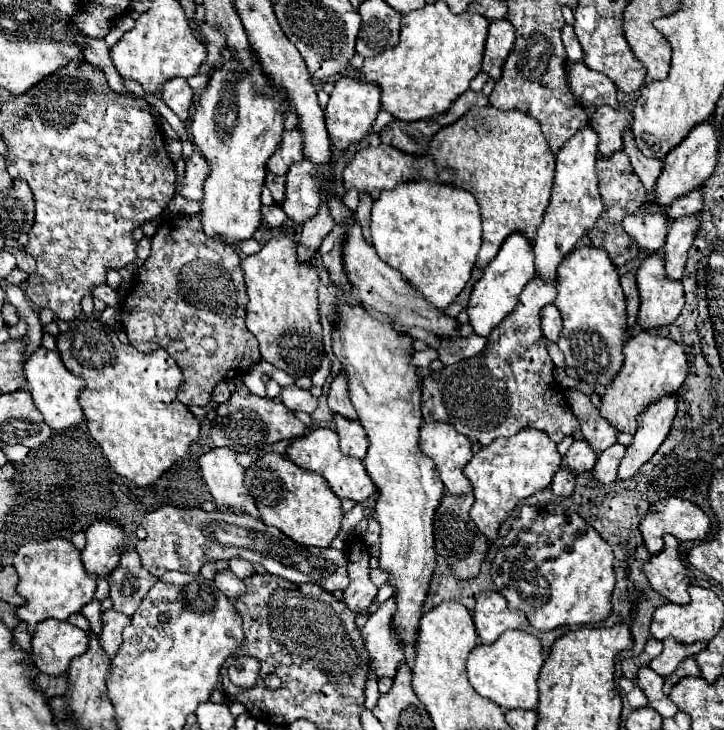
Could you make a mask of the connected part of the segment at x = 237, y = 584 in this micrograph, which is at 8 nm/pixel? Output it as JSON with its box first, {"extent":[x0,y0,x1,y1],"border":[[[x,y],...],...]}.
{"extent":[214,570,246,598],"border":[[[222,570],[220,574],[216,574],[214,584],[226,598],[236,598],[246,592],[246,584],[240,578],[236,578],[230,570]]]}

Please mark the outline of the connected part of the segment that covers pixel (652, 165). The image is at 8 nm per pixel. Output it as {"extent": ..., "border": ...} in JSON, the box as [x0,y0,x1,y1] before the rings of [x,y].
{"extent":[622,130,662,200],"border":[[[624,130],[622,138],[624,138],[624,148],[622,148],[622,150],[624,150],[626,156],[630,158],[632,168],[634,168],[634,172],[638,174],[638,178],[642,180],[642,184],[644,184],[644,188],[646,188],[646,192],[648,192],[648,200],[650,200],[650,196],[654,194],[656,178],[658,178],[660,172],[662,172],[662,162],[660,162],[658,158],[646,158],[646,156],[636,148],[632,130]]]}

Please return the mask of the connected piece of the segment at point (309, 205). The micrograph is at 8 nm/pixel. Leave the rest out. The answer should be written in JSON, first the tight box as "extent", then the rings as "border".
{"extent":[282,160,322,224],"border":[[[304,160],[292,166],[292,170],[286,174],[286,198],[282,202],[282,210],[296,224],[304,224],[312,216],[316,216],[316,210],[322,202],[322,192],[312,172],[316,172],[316,168],[312,168],[310,162]]]}

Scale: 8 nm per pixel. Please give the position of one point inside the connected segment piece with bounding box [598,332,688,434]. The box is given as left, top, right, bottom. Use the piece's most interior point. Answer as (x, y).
(653, 367)

